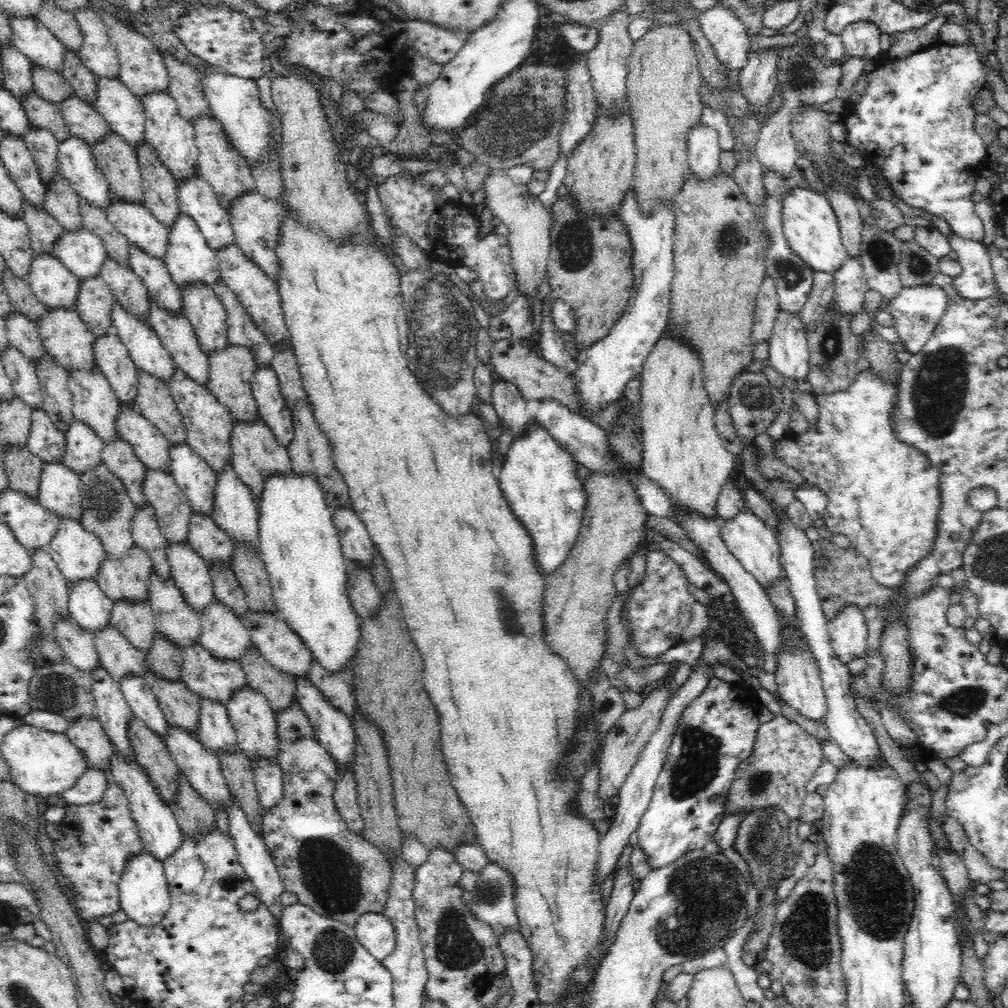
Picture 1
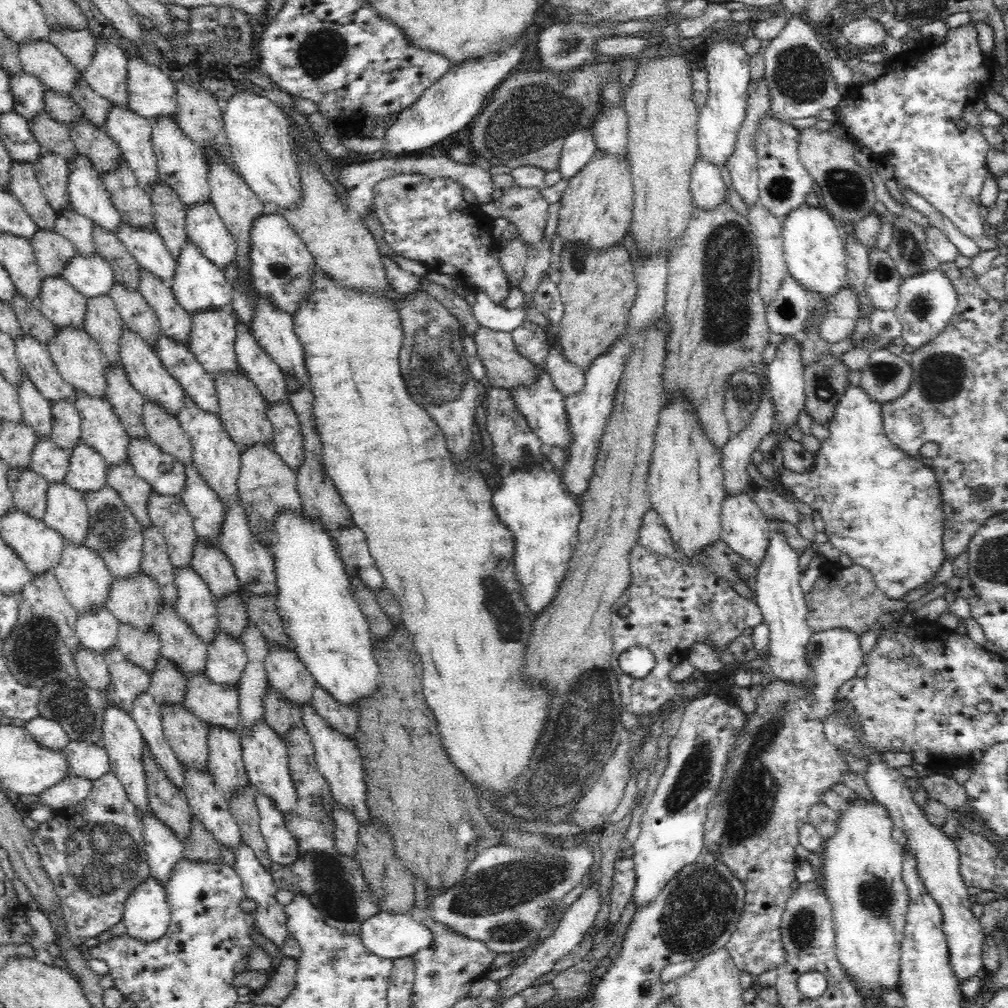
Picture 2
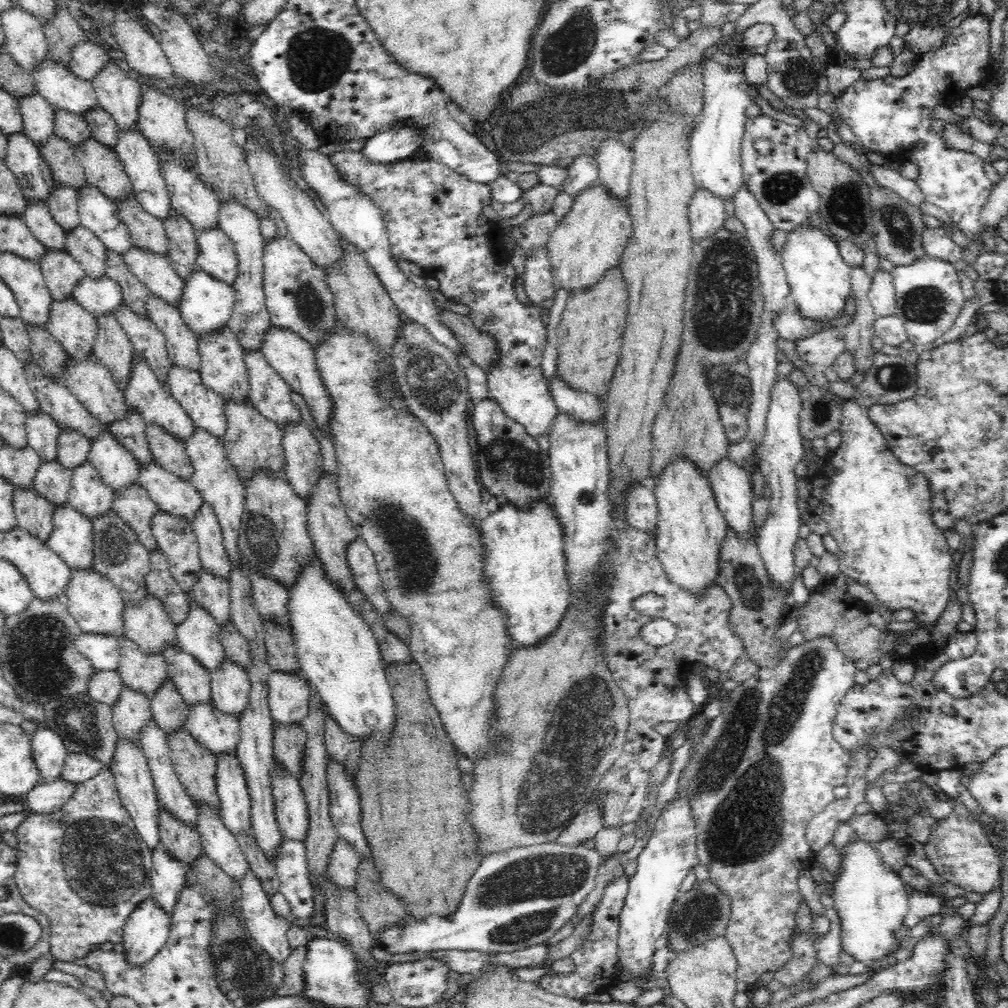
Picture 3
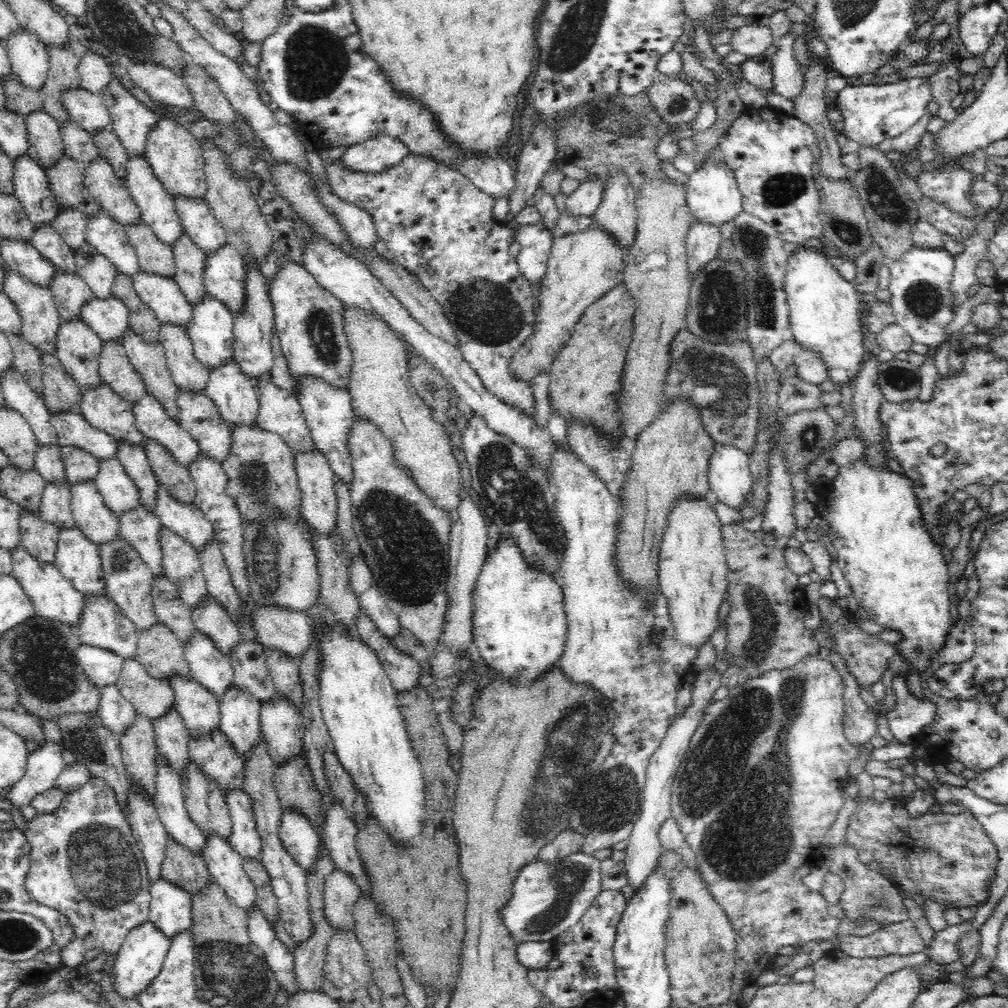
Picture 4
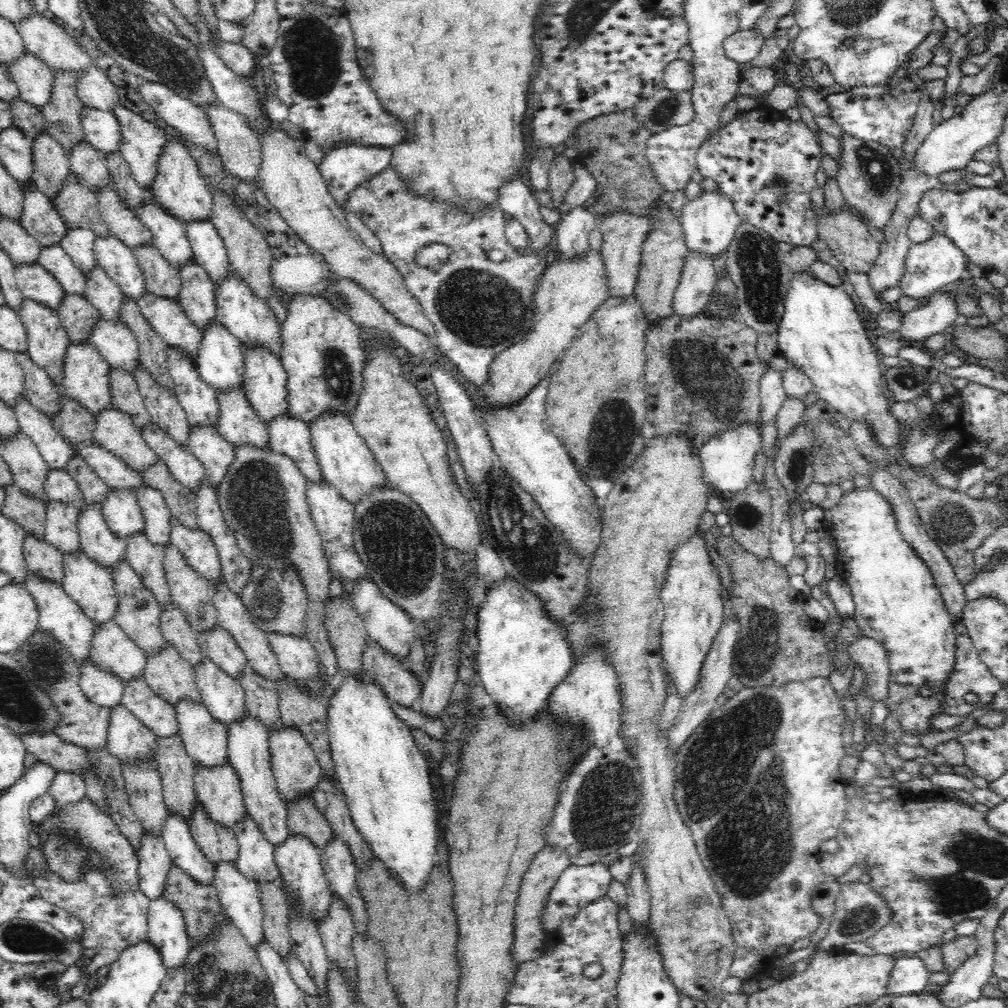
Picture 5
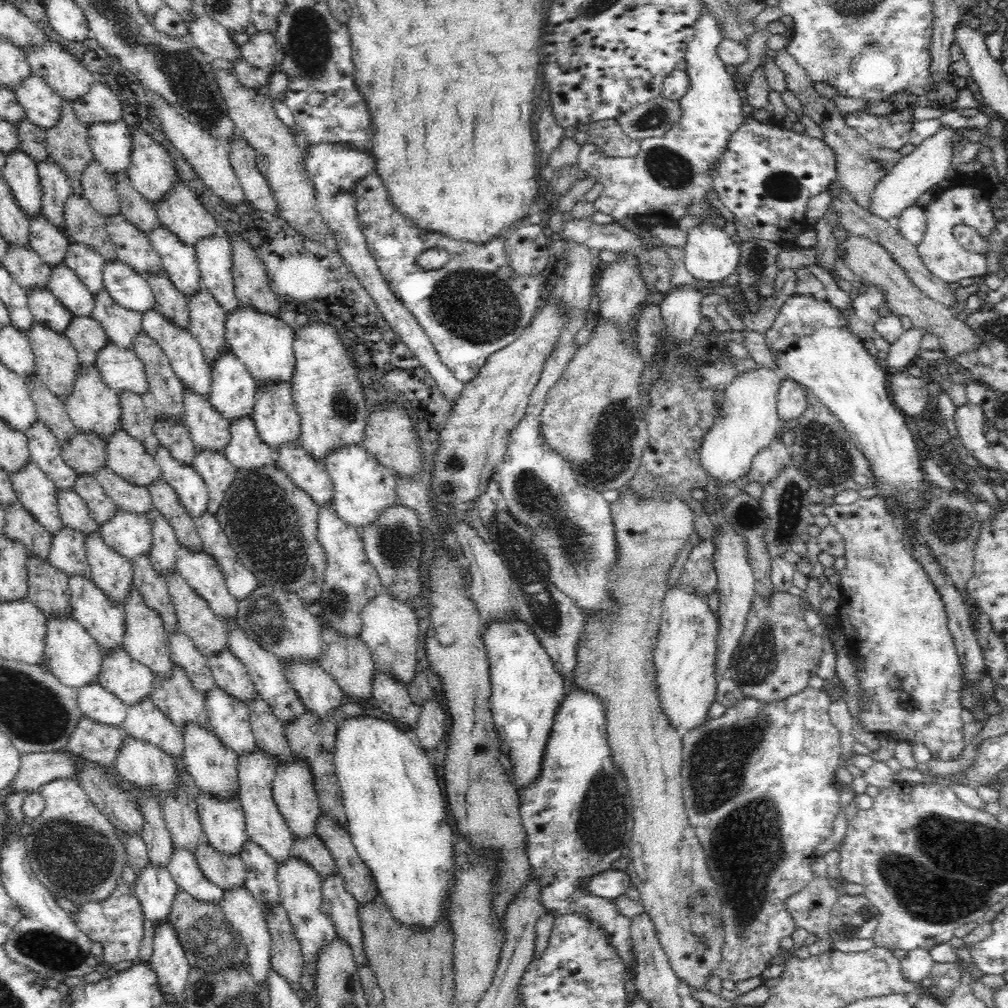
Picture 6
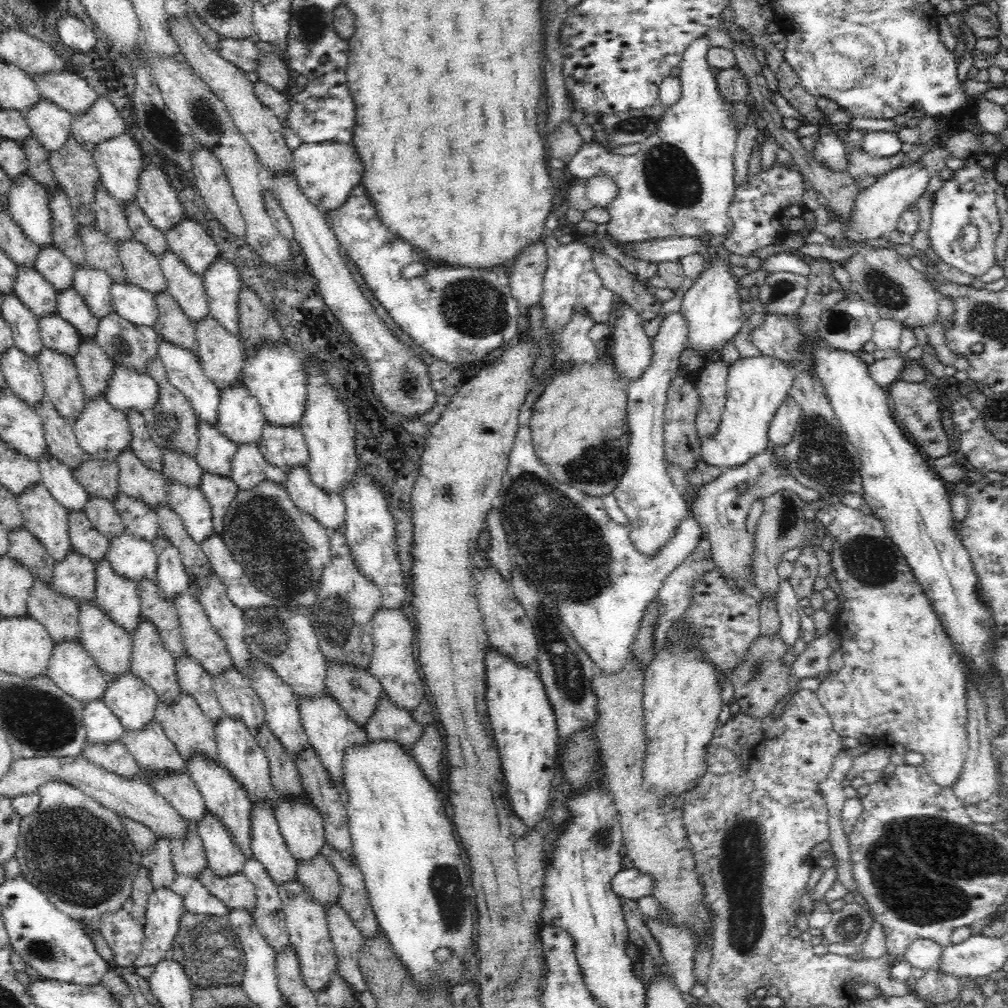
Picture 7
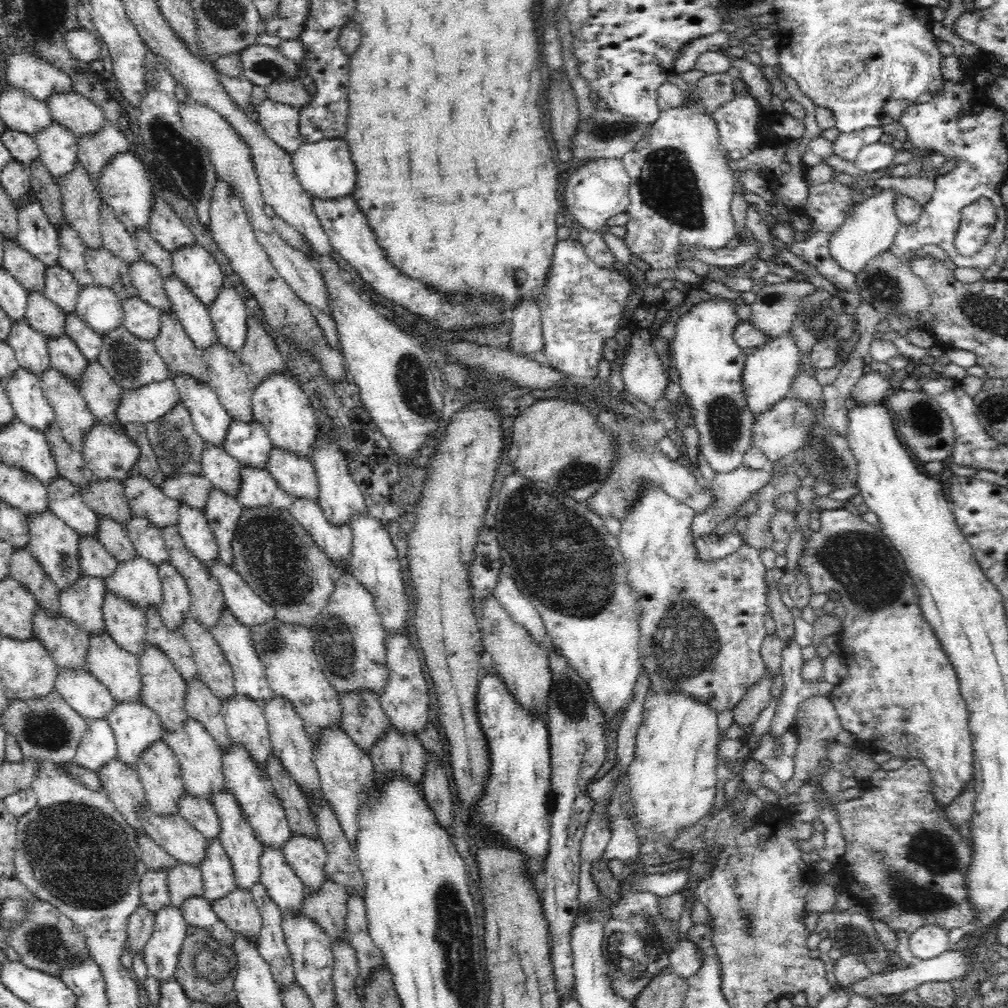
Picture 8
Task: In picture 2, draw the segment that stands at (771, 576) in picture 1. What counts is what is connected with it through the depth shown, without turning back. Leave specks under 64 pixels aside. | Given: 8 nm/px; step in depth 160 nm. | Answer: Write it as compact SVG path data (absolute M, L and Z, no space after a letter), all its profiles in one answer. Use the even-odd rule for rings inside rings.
M750 491L724 496L721 524L720 541L726 542L726 545L736 555L740 555L741 558L748 560L752 565L760 567L766 557L766 552L769 550L772 530L770 520L766 519L762 509L753 501Z

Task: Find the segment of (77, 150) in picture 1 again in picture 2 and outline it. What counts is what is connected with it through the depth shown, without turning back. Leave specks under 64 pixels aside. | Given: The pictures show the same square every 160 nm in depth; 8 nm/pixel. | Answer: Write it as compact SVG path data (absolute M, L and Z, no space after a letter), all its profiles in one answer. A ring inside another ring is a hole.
M78 153L67 165L68 193L72 208L106 231L115 232L122 217L105 190L101 176L94 170L92 161Z

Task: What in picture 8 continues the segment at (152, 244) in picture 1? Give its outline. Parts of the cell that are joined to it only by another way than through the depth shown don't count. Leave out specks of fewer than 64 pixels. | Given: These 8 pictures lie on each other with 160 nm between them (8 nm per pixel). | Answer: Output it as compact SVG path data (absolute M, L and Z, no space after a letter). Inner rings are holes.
M172 375L179 398L190 411L195 431L207 445L222 445L230 426L231 416L224 409L214 389L188 375Z

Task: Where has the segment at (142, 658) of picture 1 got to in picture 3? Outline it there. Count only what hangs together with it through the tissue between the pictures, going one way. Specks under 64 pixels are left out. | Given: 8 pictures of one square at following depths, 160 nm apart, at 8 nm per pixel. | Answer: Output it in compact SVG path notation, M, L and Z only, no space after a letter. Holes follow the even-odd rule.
M124 684L118 700L111 706L111 713L118 738L138 743L141 728L153 716L150 699Z

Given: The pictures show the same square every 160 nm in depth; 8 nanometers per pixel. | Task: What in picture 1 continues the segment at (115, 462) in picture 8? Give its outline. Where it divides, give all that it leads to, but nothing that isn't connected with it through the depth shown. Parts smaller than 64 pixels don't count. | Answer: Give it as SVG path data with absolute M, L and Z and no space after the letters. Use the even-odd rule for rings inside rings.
M53 252L35 253L26 279L36 298L46 305L47 309L75 305L80 280Z

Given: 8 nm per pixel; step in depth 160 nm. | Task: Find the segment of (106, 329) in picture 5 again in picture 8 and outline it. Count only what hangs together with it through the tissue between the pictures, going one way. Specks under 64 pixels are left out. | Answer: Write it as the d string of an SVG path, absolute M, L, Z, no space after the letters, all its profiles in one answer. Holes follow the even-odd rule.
M169 378L137 389L123 390L116 409L117 420L122 425L127 422L144 425L163 417L178 401L180 398L176 385Z

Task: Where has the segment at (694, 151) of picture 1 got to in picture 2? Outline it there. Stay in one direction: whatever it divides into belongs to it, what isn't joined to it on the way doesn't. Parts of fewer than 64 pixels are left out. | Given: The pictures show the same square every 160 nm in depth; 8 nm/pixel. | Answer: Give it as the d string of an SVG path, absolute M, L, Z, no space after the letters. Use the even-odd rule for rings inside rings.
M698 157L691 170L690 191L694 206L702 210L714 210L726 197L726 184L716 165Z

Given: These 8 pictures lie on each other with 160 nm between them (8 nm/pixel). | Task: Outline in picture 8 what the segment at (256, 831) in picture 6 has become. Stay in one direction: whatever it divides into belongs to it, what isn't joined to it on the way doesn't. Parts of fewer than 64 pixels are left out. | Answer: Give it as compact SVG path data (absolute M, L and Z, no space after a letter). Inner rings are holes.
M264 845L259 858L261 870L260 882L266 887L272 901L282 911L282 916L288 913L300 913L304 883L292 870L286 861L283 849Z

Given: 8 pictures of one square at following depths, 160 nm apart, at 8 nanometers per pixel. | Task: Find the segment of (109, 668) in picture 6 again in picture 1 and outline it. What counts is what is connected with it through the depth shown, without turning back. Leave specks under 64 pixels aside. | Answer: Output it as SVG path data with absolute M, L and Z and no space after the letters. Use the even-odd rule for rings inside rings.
M59 518L58 530L49 542L48 552L69 586L76 586L76 583L84 580L96 580L96 574L107 556L100 538L86 530L79 520L72 518Z

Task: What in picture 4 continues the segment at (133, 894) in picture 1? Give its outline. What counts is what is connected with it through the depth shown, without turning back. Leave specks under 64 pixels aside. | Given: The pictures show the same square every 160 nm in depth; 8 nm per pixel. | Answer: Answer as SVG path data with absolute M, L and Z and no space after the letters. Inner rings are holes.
M150 920L132 929L126 935L120 950L116 953L113 964L113 984L116 993L127 1000L138 1000L139 992L146 990L152 979L159 975L170 943L170 939L164 935L164 931L154 926L154 923Z

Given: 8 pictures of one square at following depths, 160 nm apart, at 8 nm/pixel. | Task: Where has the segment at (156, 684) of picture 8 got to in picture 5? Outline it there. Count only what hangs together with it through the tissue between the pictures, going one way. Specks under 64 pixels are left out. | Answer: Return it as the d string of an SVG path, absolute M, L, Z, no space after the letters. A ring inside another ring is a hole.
M122 560L111 572L115 583L116 595L118 598L117 609L114 613L114 622L118 623L122 630L144 654L156 654L162 650L162 645L166 643L160 628L161 604L157 602L154 594L146 588L142 578L127 560Z

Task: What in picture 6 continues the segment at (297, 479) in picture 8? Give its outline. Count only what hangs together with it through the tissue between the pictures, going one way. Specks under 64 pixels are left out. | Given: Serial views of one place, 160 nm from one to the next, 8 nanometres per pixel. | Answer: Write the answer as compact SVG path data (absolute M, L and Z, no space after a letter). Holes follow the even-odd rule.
M272 381L258 385L251 417L260 438L272 449L279 450L284 443L300 443L300 415L292 402L292 389L288 381Z

